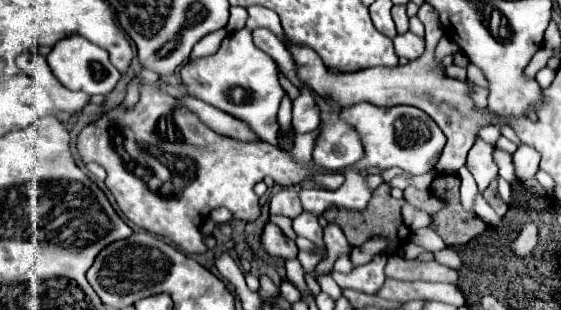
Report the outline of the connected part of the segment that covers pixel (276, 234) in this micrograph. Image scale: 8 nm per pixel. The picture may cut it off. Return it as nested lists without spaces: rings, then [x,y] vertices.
[[[266,223],[264,233],[262,233],[262,245],[270,255],[278,255],[278,257],[284,257],[284,259],[290,259],[290,257],[298,255],[296,243],[290,241],[282,233],[282,229],[274,223]]]

